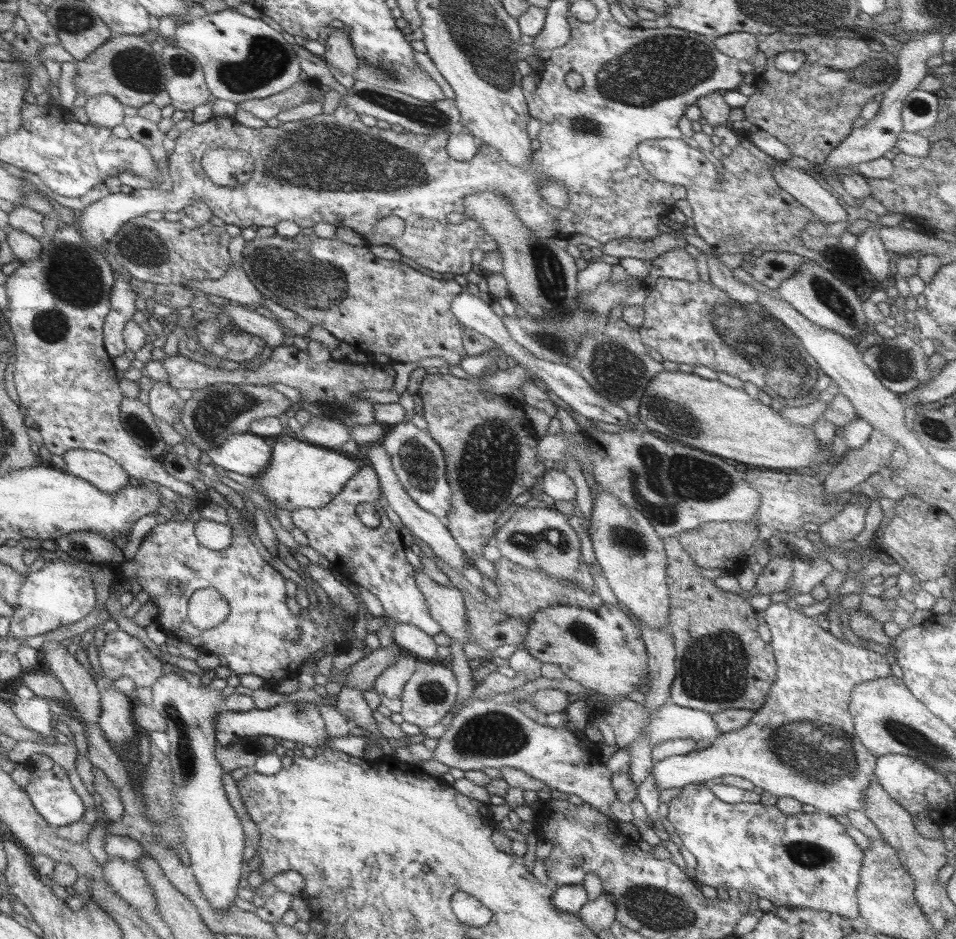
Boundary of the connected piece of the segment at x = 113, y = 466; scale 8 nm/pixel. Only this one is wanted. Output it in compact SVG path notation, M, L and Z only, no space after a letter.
M67 450L63 456L65 474L77 476L101 492L119 492L127 486L127 472L109 456L87 450Z

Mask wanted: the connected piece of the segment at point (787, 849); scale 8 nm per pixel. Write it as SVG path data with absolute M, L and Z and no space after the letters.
M701 784L683 786L679 794L669 802L667 822L681 840L683 848L695 858L695 878L697 886L705 884L723 890L743 890L769 900L773 906L781 908L811 908L817 912L829 912L843 916L847 920L857 918L857 898L855 888L859 884L861 858L863 852L845 834L845 826L837 824L831 816L823 812L815 814L783 814L777 806L763 804L725 804L717 800Z

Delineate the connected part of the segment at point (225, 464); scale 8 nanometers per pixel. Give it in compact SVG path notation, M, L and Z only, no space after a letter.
M231 434L221 446L213 446L207 452L213 466L241 476L263 476L271 458L271 446L265 444L263 436L255 434Z

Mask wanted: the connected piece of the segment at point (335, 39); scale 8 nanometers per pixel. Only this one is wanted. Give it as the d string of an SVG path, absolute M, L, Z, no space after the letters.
M335 24L331 28L331 32L321 38L321 42L325 46L325 54L321 58L327 60L337 70L341 70L343 74L353 76L355 66L359 64L359 56L355 54L355 50L351 46L351 40L349 40L347 30Z

